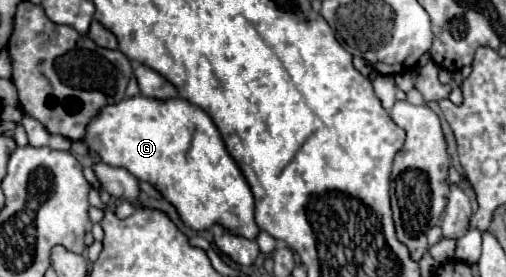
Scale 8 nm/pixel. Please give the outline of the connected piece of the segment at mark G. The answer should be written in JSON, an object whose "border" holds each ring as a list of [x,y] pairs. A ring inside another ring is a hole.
{"border":[[[144,96],[126,98],[100,110],[90,122],[84,142],[104,164],[126,168],[138,180],[150,182],[192,230],[202,232],[220,224],[228,234],[256,240],[260,228],[254,222],[250,186],[228,154],[214,122],[198,106],[182,98],[166,102]]]}

